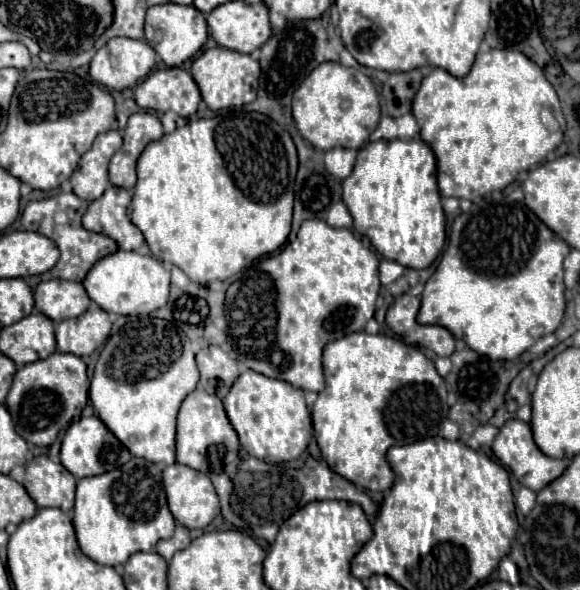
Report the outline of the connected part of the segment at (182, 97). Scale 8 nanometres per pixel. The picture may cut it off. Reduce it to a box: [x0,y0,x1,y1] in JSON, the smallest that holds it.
[135,68,201,118]

